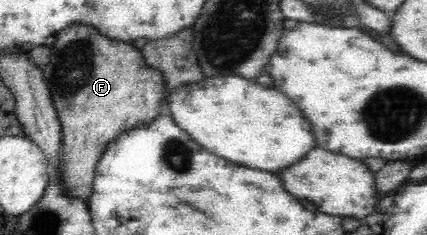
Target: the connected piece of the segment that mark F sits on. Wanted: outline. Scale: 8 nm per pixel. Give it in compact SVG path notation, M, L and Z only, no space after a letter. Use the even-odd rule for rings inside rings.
M69 22L59 30L49 62L45 63L42 71L63 126L63 146L69 159L64 178L73 193L87 202L93 169L104 146L130 128L150 124L161 113L163 100L168 94L165 75L157 67L148 65L141 49L135 47L133 41L111 38L90 22Z

